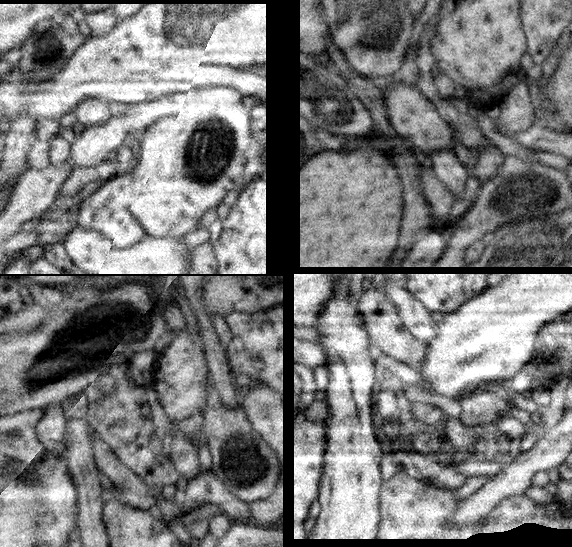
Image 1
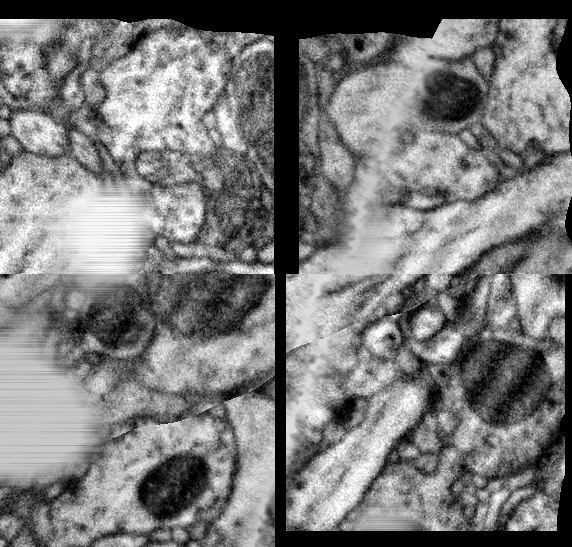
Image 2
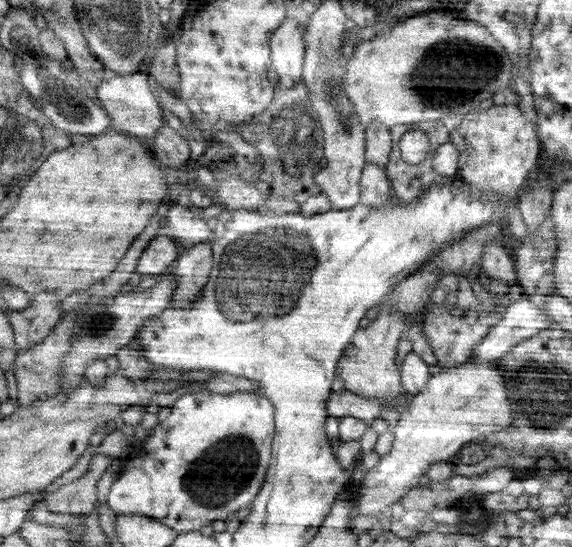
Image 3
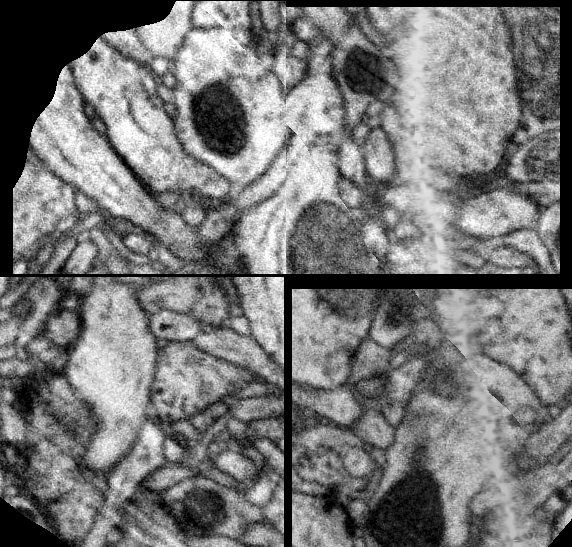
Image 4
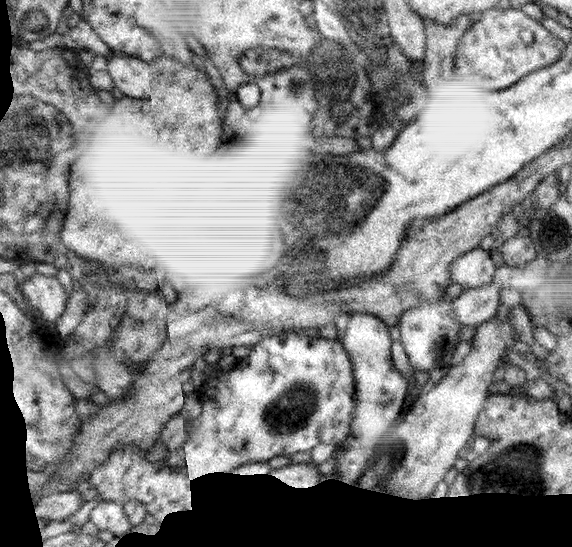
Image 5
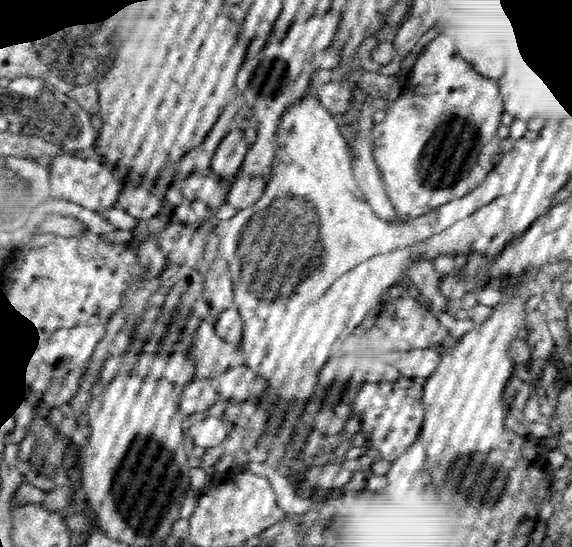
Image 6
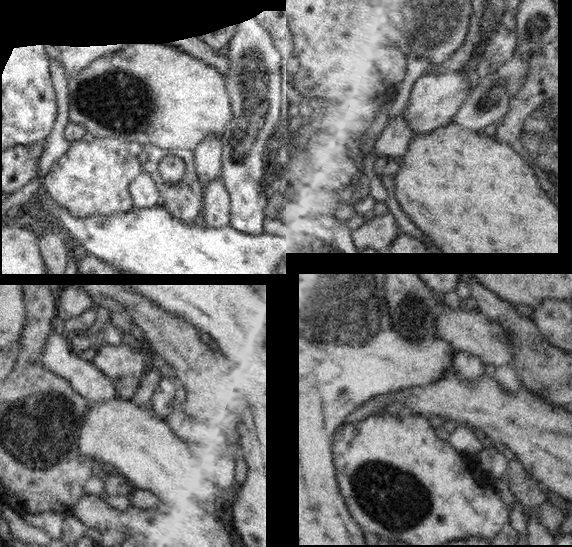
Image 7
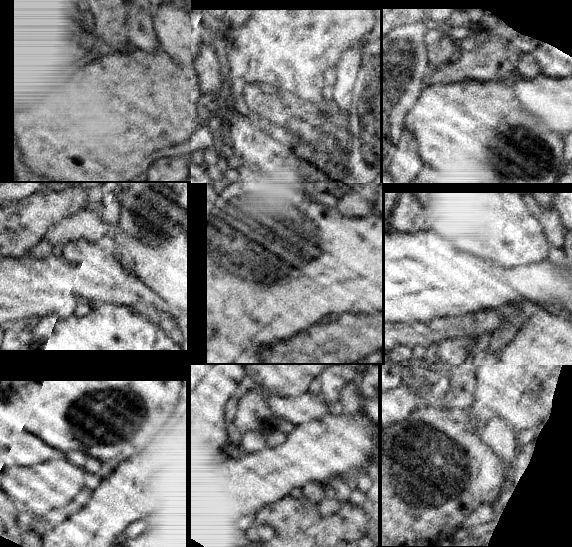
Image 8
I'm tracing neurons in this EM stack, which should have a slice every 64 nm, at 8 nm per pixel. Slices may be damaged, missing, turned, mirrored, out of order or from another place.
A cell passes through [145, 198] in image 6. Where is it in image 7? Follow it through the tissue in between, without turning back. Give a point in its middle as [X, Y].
[393, 141]

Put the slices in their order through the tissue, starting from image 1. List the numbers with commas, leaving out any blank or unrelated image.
1, 4, 6, 3, 7, 8, 2, 5

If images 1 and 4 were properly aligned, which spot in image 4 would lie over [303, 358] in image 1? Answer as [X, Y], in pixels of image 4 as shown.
[225, 209]

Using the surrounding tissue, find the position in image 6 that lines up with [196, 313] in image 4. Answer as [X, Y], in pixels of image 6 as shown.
[398, 343]

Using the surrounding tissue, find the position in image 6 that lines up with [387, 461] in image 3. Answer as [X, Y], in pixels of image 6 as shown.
[495, 311]

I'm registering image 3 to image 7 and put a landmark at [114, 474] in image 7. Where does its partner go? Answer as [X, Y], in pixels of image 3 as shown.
[471, 443]

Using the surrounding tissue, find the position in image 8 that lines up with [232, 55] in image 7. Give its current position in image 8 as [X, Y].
[417, 64]

